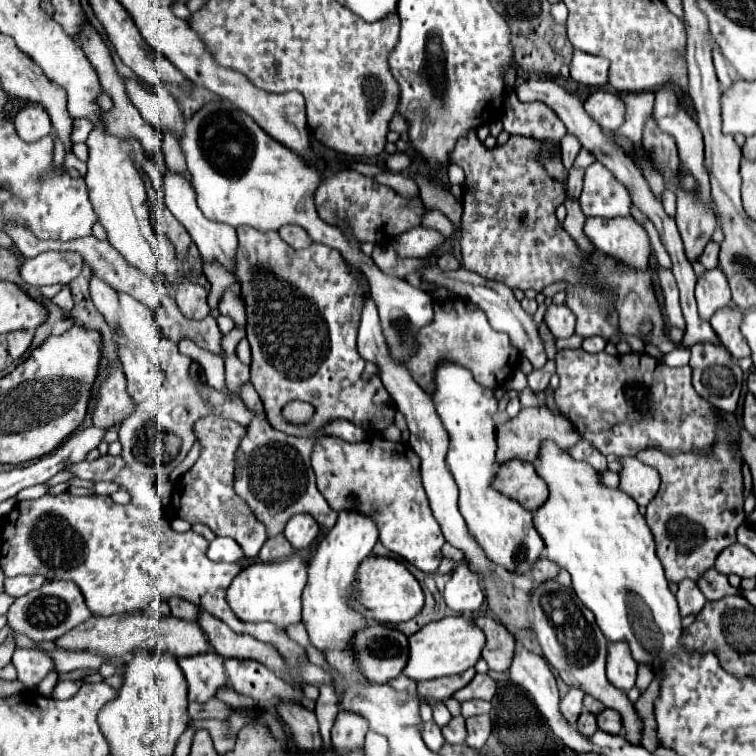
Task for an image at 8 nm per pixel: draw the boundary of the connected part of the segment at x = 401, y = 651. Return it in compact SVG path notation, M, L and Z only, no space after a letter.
M383 624L363 628L363 632L355 636L355 654L359 654L359 672L363 672L367 680L387 684L399 676L403 664L407 664L407 636Z

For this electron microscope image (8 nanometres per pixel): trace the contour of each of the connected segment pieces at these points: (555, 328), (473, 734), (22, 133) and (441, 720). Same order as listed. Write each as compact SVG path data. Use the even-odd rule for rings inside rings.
M551 304L547 308L545 320L547 320L549 330L555 334L555 338L569 338L575 332L575 320L577 318L565 304L563 306Z
M473 716L473 718L467 718L467 746L475 748L475 750L481 750L491 734L491 718L489 716Z
M25 106L19 110L19 114L13 118L17 136L25 142L35 142L47 134L51 134L51 120L47 112L43 112L41 106Z
M441 702L437 708L433 708L433 720L439 724L439 728L443 728L443 726L447 726L447 724L449 724L451 714L449 714L449 710L445 708L445 704L443 704L443 702Z

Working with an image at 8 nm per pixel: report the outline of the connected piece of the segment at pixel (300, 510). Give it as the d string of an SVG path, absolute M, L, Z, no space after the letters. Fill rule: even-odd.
M245 382L239 392L247 408L255 412L255 420L245 428L245 436L235 452L235 492L247 502L255 518L265 524L267 538L279 536L287 520L295 514L311 514L323 530L331 530L337 512L327 504L323 494L315 486L315 474L311 468L311 448L317 438L297 438L275 430L267 420L263 420L263 404L251 382Z

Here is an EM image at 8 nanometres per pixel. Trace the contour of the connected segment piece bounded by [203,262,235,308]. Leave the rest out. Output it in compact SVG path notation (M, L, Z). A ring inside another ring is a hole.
M219 262L203 264L203 272L211 288L207 297L210 308L217 308L223 292L235 282L234 277Z

